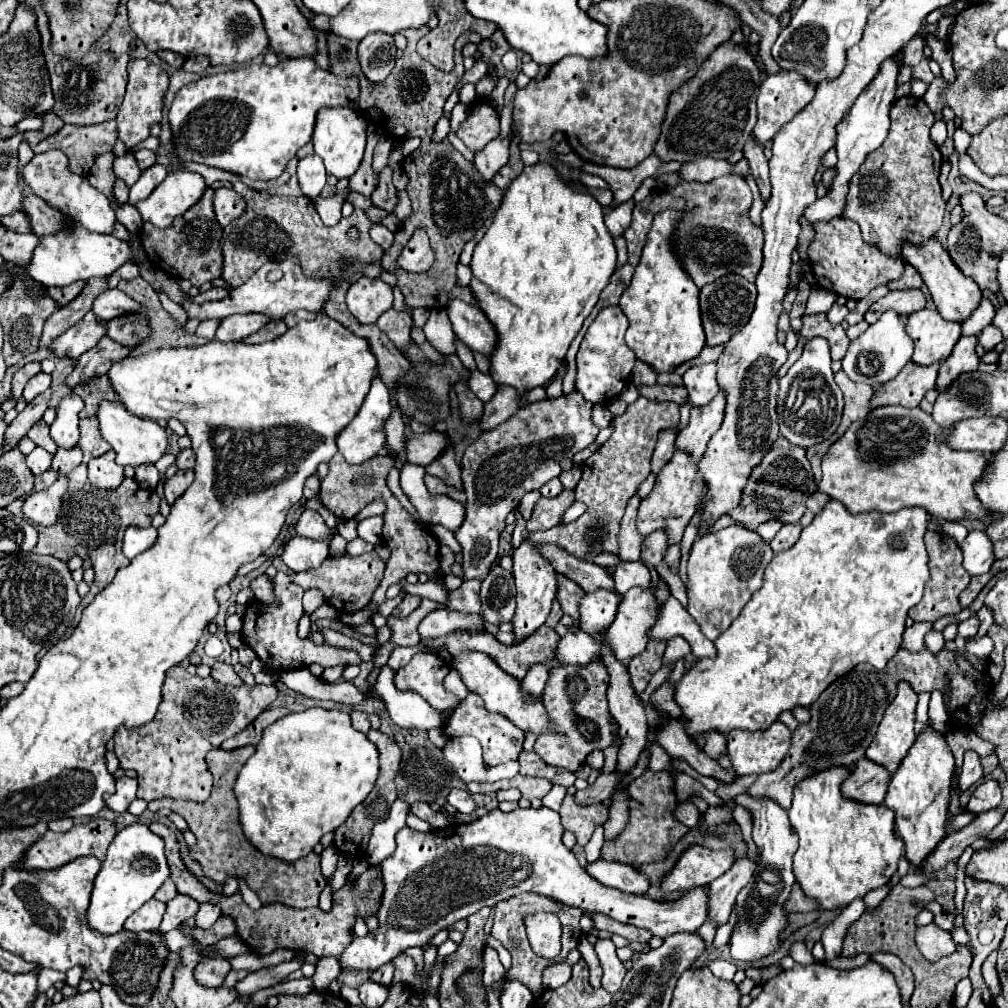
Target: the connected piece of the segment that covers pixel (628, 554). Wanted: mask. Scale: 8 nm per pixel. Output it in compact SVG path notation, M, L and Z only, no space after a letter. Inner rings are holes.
M635 495L629 505L627 505L627 511L621 519L621 529L617 533L619 537L619 551L617 551L617 557L619 561L639 561L639 555L641 555L641 537L635 529L635 517L637 517L637 509L639 509L639 497Z

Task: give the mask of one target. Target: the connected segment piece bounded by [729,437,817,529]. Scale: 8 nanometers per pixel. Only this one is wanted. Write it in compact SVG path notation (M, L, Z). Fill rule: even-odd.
M779 437L779 441L775 441L771 447L771 453L767 453L763 463L755 467L755 473L749 477L739 509L733 509L729 515L749 529L757 529L761 523L771 519L779 519L781 523L799 523L807 511L805 501L815 491L817 485L811 477L811 465L805 457L805 449L799 449L787 439Z

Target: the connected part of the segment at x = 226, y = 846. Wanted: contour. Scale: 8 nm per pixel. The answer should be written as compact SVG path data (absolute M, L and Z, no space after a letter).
M239 747L233 751L225 751L225 749L209 751L207 767L213 775L213 791L205 803L195 805L193 801L163 799L163 801L151 801L147 809L157 811L161 807L167 807L187 821L191 833L197 839L195 847L189 847L189 855L201 865L203 875L215 881L217 885L225 885L227 877L245 879L249 889L253 889L259 895L263 905L283 903L291 907L315 907L319 901L319 893L323 891L323 885L325 885L321 867L319 867L319 855L309 853L307 859L299 859L295 863L275 861L273 857L263 857L257 849L251 849L251 845L247 845L247 839L239 831L233 785L235 785L235 777L239 769L245 765L245 761L253 753L255 753L255 747Z

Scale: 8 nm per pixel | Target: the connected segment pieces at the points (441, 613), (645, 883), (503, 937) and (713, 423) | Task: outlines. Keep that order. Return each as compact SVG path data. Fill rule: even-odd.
M447 607L435 609L423 617L419 623L419 635L421 639L429 637L441 637L451 631L473 631L473 633L483 633L483 621L481 615L467 615L459 611L451 611Z
M597 859L595 863L587 865L587 873L605 887L615 887L631 895L645 895L651 885L649 877L643 871L623 863L609 863Z
M525 893L519 897L513 897L511 901L503 901L499 905L495 905L495 917L493 917L493 927L491 927L491 935L495 939L499 939L503 943L503 947L511 953L513 957L513 965L509 969L509 977L519 977L519 981L523 981L523 985L527 985L527 989L531 989L535 993L535 997L539 997L543 992L542 975L543 969L549 967L549 961L543 961L541 957L537 957L527 941L525 929L523 929L523 917L527 913L537 913L537 911L545 911L545 913L555 913L561 923L563 923L563 953L553 961L553 963L561 963L567 957L569 949L575 949L579 945L579 935L575 931L567 931L567 925L579 925L579 909L573 907L565 907L559 905L557 901L551 901L549 897L539 897L537 893Z
M717 395L705 407L693 407L689 425L675 439L675 449L689 453L691 461L697 463L703 455L703 449L707 447L707 441L719 429L721 421L723 421L723 395Z

